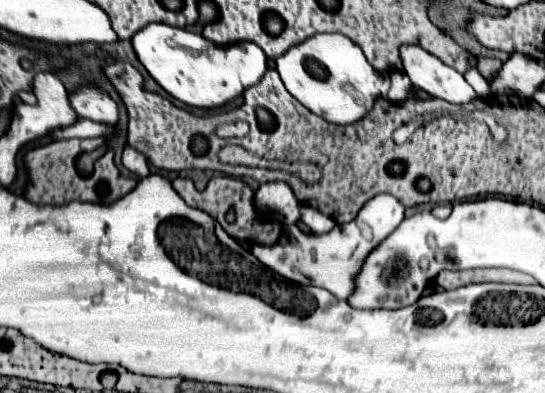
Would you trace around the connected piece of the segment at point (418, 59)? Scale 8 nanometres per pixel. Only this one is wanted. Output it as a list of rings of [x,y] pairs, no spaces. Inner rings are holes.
[[[402,46],[400,54],[404,60],[404,74],[416,88],[452,104],[466,104],[476,98],[476,92],[458,70],[444,64],[424,48]]]

